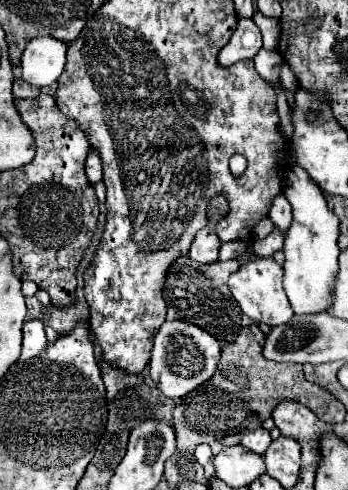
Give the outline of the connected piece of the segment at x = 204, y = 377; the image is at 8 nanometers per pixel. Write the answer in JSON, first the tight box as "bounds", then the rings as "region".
{"bounds":[149,320,221,400],"region":[[[179,320],[165,322],[155,334],[153,356],[149,360],[151,378],[165,396],[181,400],[183,396],[187,396],[191,390],[195,390],[215,374],[219,358],[221,358],[221,344],[209,332]]]}

